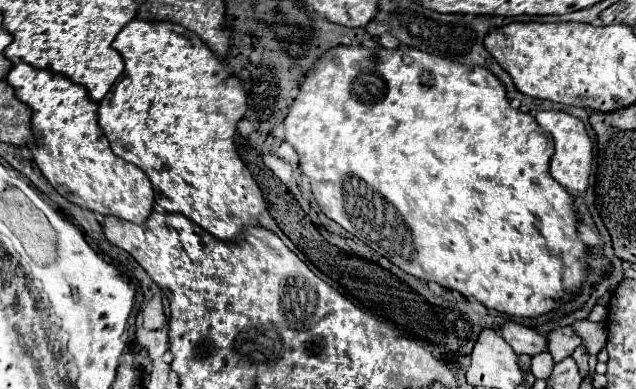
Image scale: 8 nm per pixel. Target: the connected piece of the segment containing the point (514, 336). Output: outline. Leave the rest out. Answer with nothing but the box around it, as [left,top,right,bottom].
[500,320,546,354]

